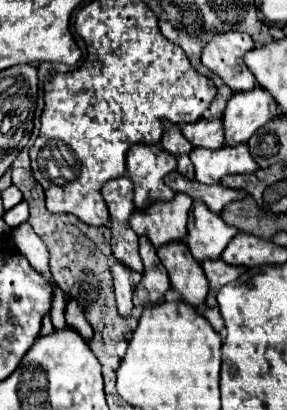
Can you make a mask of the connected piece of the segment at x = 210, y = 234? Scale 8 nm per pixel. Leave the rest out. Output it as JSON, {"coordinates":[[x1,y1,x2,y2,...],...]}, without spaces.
{"coordinates":[[200,200,194,202,194,208,190,212,186,244,198,262,220,258,226,244,236,234,236,228,224,224,224,220,220,220,220,216,216,216,214,212,208,212,208,208,200,204]]}

